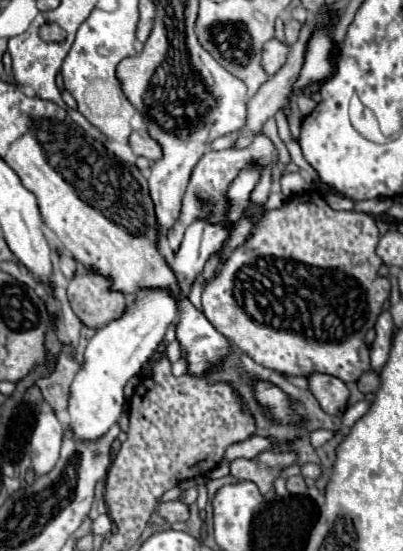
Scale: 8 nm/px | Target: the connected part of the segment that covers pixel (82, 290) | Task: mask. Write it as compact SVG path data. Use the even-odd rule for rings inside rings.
M78 270L78 274L70 280L68 300L74 314L80 318L80 322L92 330L104 328L110 320L116 320L118 316L122 316L122 312L126 312L126 298L120 292L110 290L110 280L90 270L84 270L84 272Z

